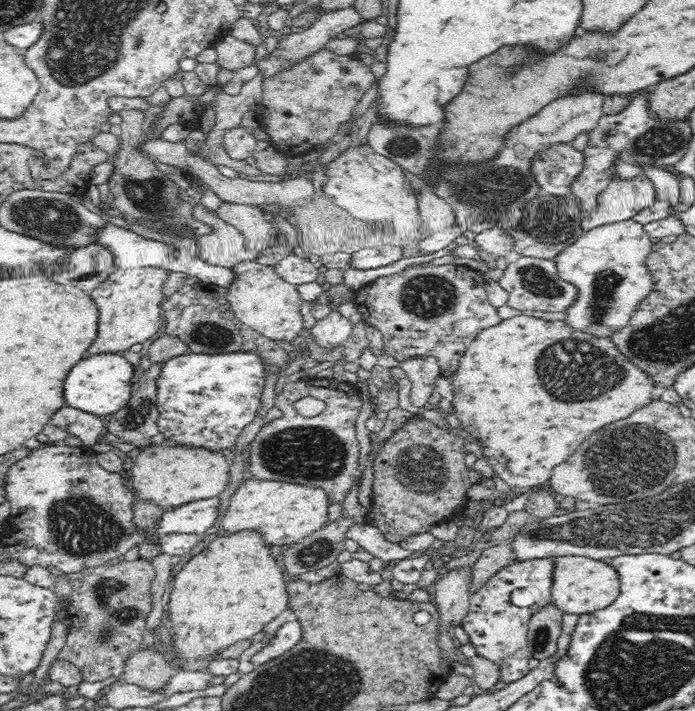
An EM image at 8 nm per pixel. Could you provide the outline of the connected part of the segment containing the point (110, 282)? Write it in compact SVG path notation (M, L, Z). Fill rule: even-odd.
M174 264L170 266L170 269L134 266L134 268L114 270L109 277L100 281L94 287L94 290L88 292L92 302L97 306L99 319L96 338L86 349L88 350L87 354L97 352L124 352L133 344L142 343L160 332L160 328L165 324L165 319L163 318L163 299L166 298L161 293L164 292L166 280L173 273L172 268Z

